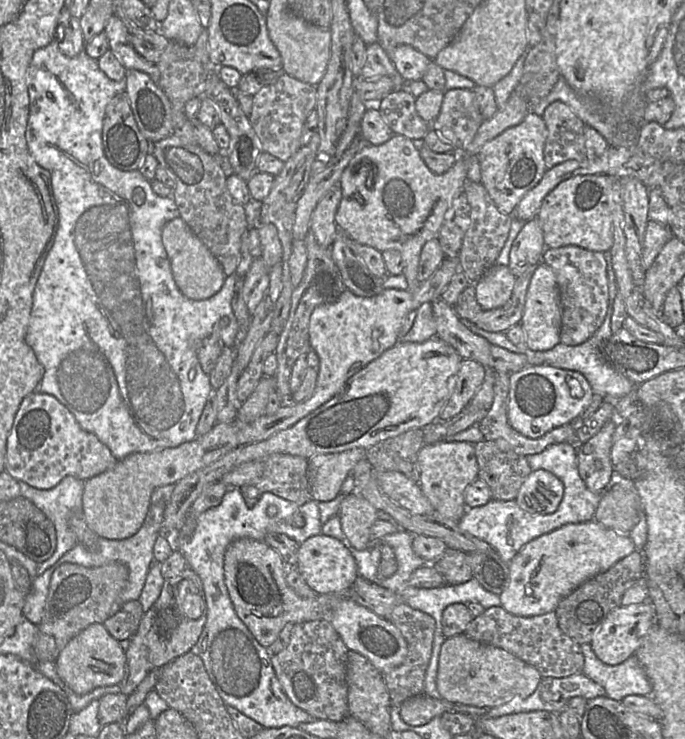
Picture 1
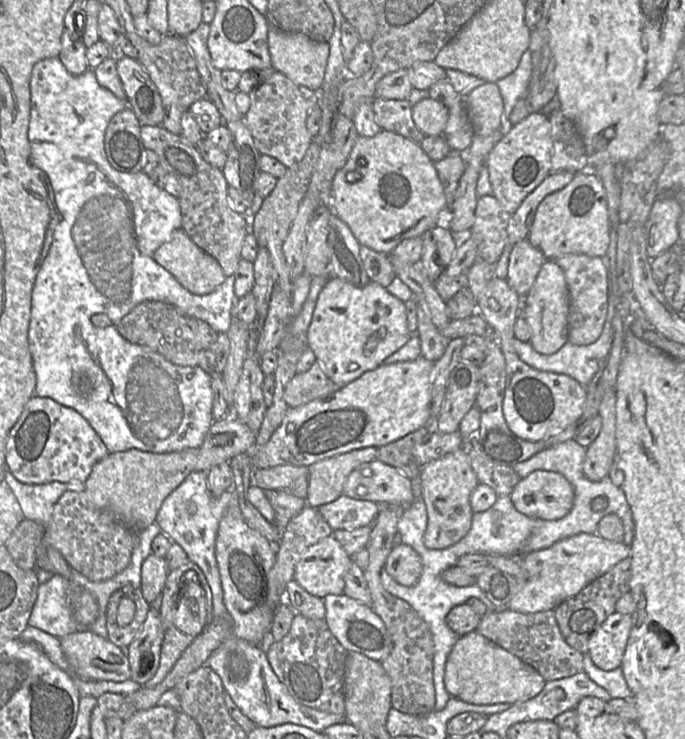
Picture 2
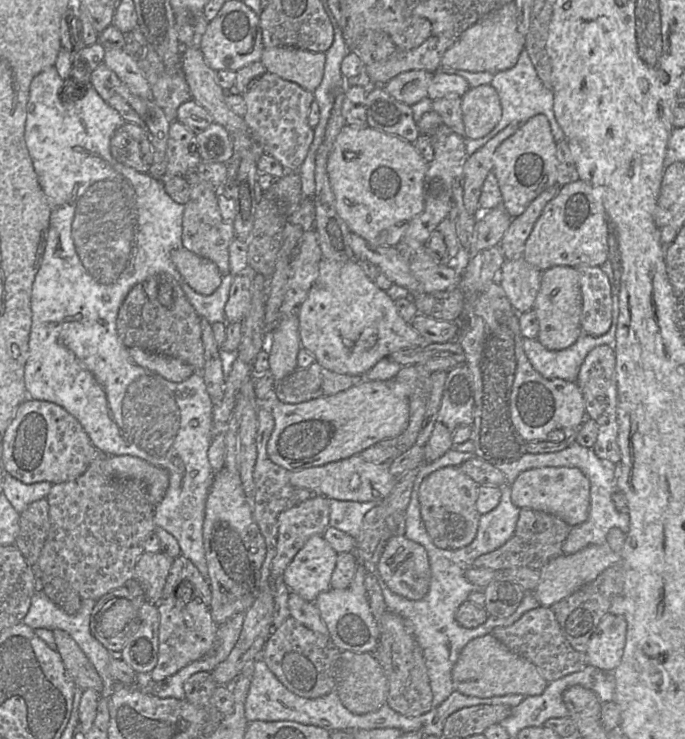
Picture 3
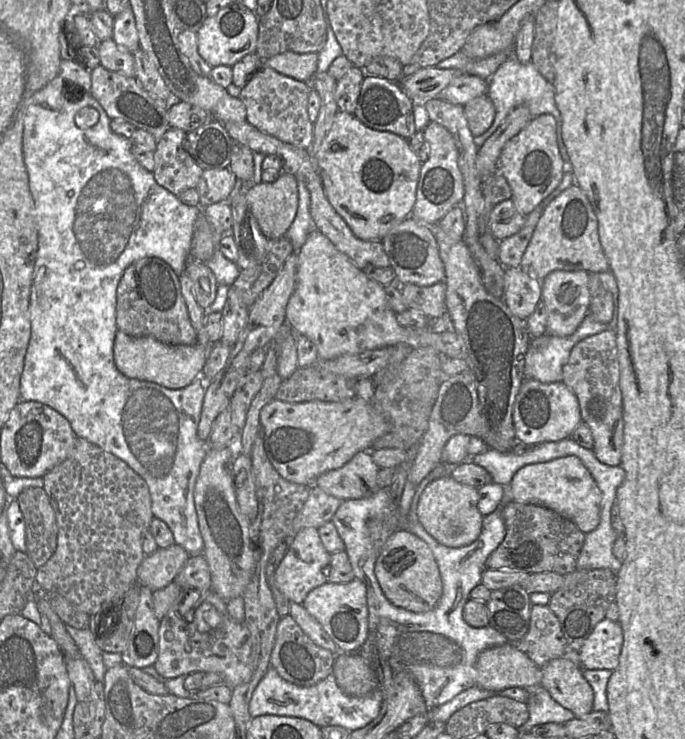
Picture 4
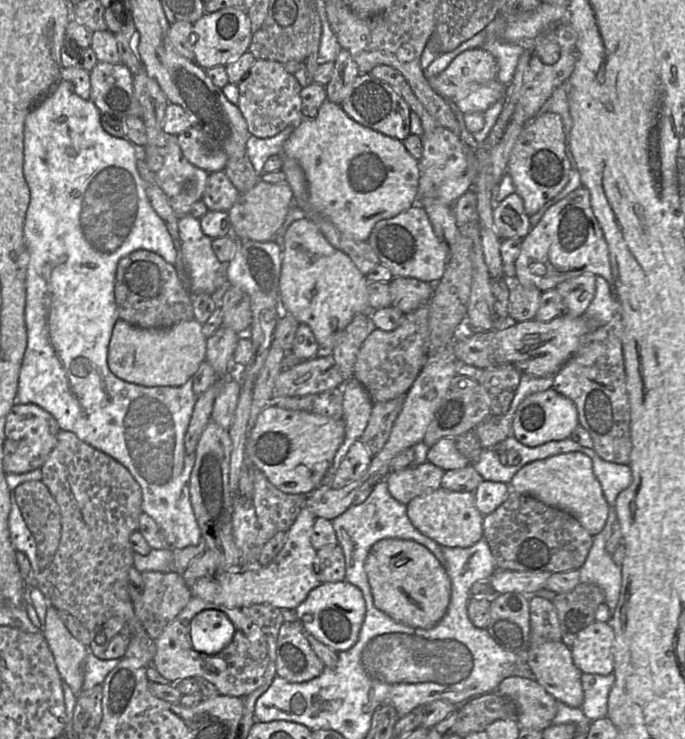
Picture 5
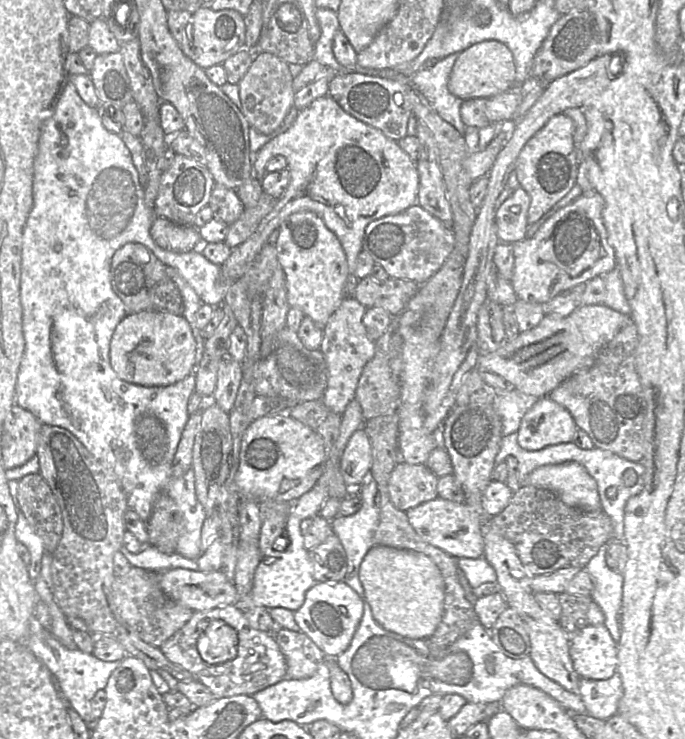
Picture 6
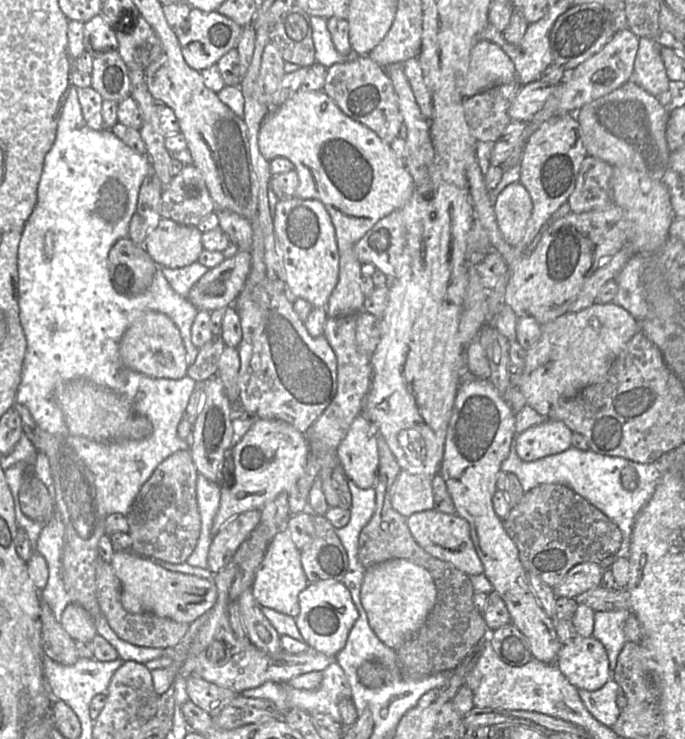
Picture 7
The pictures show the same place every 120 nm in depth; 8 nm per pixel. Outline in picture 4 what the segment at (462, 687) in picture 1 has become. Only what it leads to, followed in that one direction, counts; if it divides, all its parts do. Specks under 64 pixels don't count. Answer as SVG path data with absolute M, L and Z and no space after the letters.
M511 643L483 650L477 657L475 685L498 691L511 687L540 686L542 673L525 653Z

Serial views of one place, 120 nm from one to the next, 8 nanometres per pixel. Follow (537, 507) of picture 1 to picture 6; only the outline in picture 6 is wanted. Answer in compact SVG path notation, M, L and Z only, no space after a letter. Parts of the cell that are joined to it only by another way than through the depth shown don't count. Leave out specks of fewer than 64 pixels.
M577 462L537 467L528 474L522 485L550 490L566 505L583 511L601 510L597 483Z

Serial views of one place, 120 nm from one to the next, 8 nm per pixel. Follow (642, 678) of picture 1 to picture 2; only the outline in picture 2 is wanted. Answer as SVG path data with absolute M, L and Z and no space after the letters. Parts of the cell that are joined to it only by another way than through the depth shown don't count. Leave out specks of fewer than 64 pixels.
M588 653L583 654L583 671L597 685L604 688L612 698L631 699L632 692L629 689L622 668L619 666L614 670L605 671L598 668Z

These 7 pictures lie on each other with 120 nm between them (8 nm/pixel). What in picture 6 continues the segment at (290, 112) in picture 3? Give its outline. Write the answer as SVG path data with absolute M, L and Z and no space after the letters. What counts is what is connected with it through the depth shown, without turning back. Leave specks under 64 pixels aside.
M255 53L253 62L240 81L240 111L249 126L263 134L269 134L279 127L294 104L293 77L288 63L268 53Z

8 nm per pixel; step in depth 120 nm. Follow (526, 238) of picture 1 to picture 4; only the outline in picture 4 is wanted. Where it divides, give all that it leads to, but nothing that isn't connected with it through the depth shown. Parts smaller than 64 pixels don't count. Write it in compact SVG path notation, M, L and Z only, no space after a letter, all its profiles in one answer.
M521 267L505 268L504 302L516 317L526 320L541 301L541 281L525 273Z

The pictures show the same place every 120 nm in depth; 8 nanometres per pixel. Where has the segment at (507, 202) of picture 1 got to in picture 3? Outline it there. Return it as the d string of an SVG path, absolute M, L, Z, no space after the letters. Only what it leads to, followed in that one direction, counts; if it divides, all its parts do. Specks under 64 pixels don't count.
M545 115L533 116L497 147L492 172L498 181L502 206L512 219L520 216L542 192L557 185L556 142Z

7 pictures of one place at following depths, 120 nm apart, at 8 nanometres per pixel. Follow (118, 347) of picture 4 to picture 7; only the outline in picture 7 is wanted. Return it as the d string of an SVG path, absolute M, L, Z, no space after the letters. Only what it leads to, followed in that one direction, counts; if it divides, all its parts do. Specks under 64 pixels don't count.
M156 311L141 315L126 329L119 355L127 368L151 378L179 380L187 375L189 367L179 329L167 315Z

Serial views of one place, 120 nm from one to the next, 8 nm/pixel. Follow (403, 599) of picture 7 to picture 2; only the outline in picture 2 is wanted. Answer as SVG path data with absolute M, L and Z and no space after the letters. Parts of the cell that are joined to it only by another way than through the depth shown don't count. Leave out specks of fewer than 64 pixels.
M402 543L392 548L384 568L397 583L407 587L415 586L423 571L419 554Z

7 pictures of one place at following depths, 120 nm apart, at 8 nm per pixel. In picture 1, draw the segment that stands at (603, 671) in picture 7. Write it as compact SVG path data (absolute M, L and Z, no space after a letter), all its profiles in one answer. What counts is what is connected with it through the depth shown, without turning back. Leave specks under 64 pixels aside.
M650 601L612 610L596 630L590 645L599 660L608 665L618 665L634 655L642 638L651 625L656 622L656 612Z

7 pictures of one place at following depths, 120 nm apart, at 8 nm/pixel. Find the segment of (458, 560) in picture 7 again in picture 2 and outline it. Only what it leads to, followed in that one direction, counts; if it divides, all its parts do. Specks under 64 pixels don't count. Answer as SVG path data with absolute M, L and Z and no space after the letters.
M459 448L422 466L419 481L428 516L424 545L433 550L446 549L465 537L472 524L474 512L470 497L479 481L471 467L467 450Z

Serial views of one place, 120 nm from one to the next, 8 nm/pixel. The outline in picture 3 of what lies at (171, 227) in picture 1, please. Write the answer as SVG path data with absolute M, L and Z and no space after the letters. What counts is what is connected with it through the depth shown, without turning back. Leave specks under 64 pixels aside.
M184 247L173 250L170 258L187 284L198 294L211 295L220 286L222 275L210 260Z

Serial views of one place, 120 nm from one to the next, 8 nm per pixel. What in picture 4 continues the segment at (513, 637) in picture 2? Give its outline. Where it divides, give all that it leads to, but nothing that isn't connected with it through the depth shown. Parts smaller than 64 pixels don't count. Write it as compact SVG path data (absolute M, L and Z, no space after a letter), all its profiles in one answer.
M533 604L531 606L527 633L511 644L525 653L540 668L556 658L569 659L580 665L578 651L569 646L558 618L548 605Z

